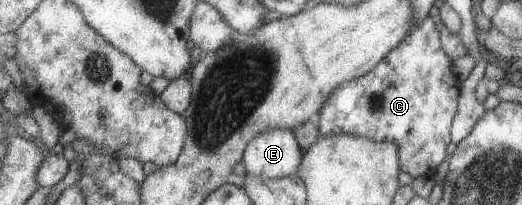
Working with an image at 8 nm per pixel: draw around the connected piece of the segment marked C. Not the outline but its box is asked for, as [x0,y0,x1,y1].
[318,17,460,179]

